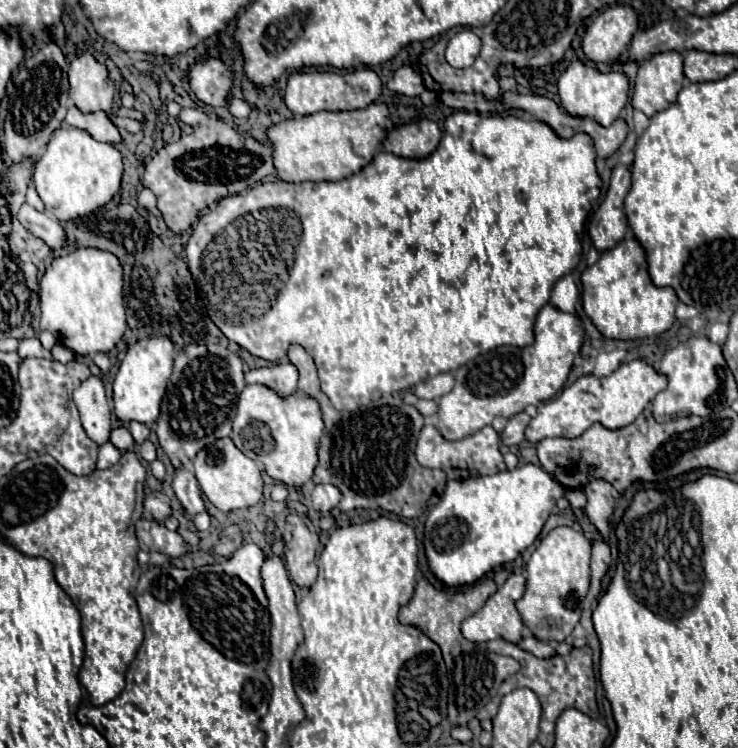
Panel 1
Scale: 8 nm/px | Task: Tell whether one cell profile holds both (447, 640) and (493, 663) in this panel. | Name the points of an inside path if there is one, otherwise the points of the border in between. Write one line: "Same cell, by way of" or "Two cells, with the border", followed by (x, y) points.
Same cell, by way of (471, 650)

